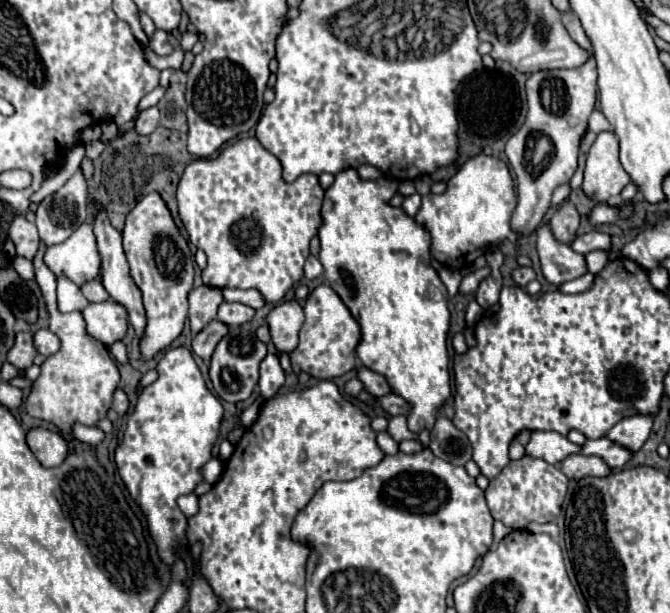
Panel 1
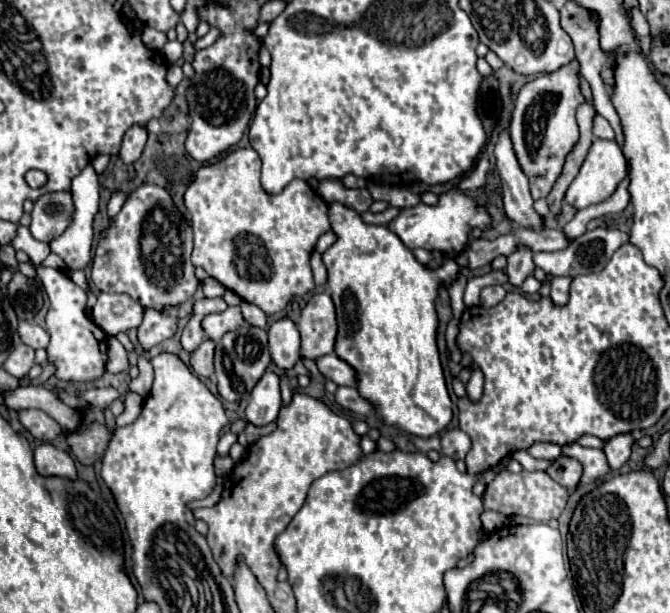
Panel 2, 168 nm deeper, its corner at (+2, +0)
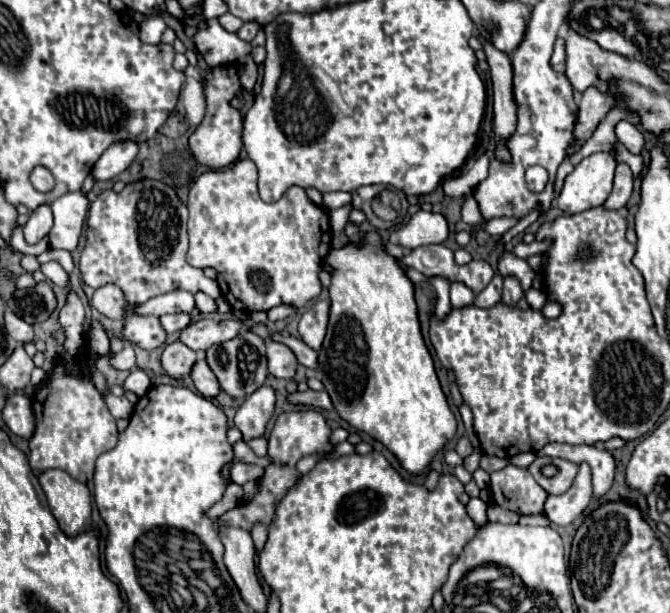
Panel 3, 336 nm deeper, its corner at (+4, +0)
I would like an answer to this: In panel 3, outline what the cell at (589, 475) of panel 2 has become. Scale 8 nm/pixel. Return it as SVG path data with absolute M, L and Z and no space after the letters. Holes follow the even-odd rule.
M583 462L583 464L579 464L579 474L575 476L573 486L565 494L551 496L547 500L545 516L557 526L567 526L587 508L591 498L593 498L591 466L587 462Z

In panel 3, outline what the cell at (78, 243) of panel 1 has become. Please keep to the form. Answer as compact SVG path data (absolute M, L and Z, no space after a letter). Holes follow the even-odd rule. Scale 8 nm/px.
M77 190L61 196L51 204L51 210L55 214L55 224L49 232L49 248L63 248L67 252L73 252L79 244L89 210L87 194Z

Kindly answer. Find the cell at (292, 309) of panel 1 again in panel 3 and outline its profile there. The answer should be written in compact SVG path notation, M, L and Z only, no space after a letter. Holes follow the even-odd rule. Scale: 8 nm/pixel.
M269 340L267 342L267 360L269 360L269 372L275 378L293 378L297 370L297 358L291 352L289 346L283 342Z

